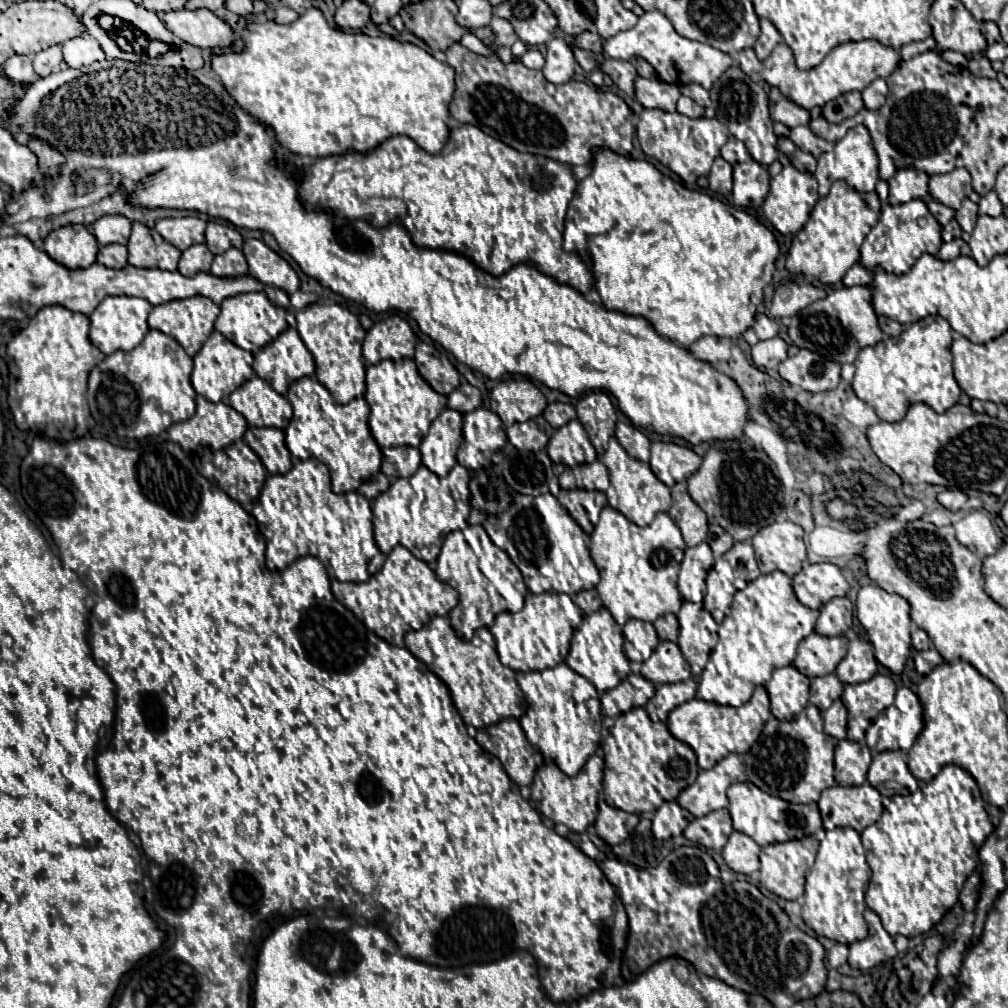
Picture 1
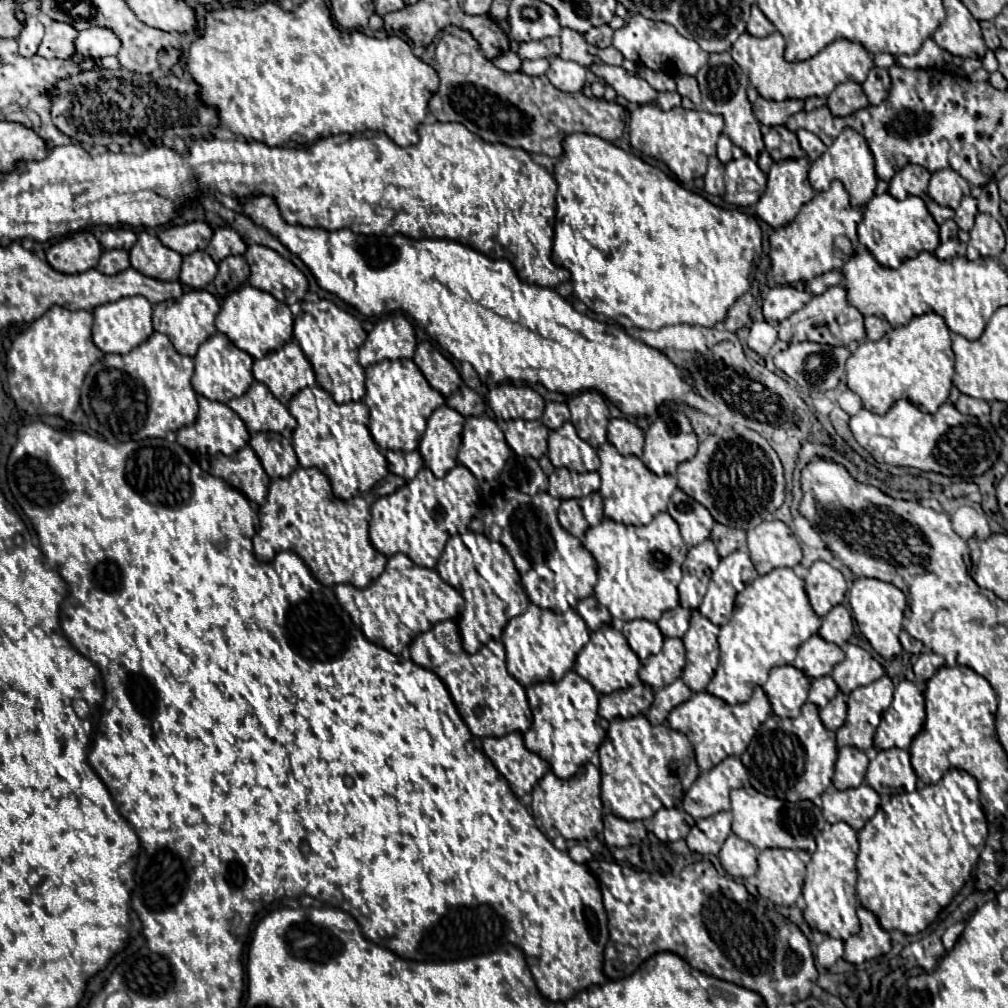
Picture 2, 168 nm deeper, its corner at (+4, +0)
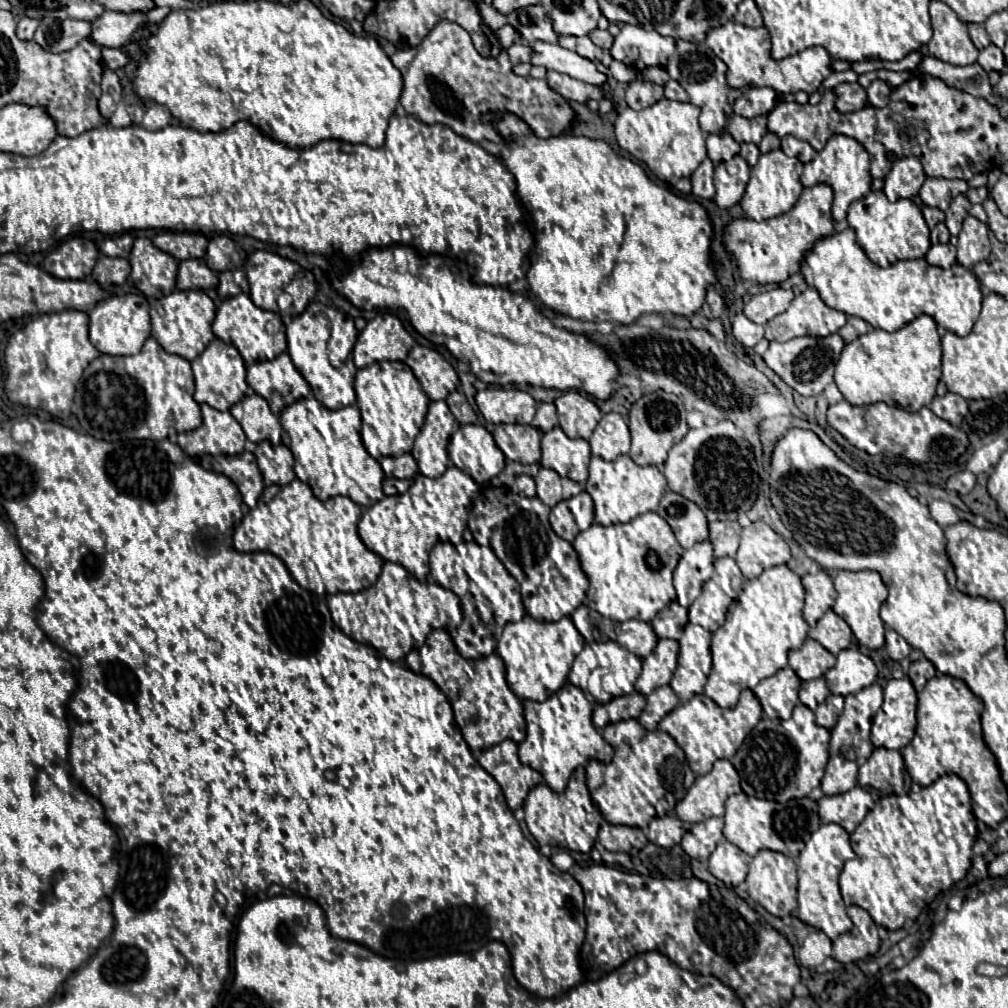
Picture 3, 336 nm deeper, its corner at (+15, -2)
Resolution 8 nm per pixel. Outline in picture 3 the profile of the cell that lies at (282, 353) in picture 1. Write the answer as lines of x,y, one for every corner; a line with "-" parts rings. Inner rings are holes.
281,353
273,361
259,361
251,365
247,369
247,383
257,395
269,401
275,415
279,415
291,403
311,395
309,383
295,369
287,353

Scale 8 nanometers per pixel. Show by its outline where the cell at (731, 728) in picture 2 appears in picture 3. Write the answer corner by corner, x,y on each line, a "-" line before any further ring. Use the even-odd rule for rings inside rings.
745,689
741,691
741,699
733,709
721,709
707,695
695,695
691,701
681,703
677,709
665,715
665,719
659,723
659,729
677,741
677,745
685,751
691,769
697,775
705,775
711,771
717,759
731,759
735,755
743,739
759,723
761,717
763,709
759,699
749,689

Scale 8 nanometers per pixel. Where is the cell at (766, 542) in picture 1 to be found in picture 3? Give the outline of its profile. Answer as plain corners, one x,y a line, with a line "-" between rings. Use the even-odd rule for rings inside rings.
755,521
741,533
741,545
737,551
737,565
747,579
755,579
761,571
783,565
791,559
787,541
777,535
767,523

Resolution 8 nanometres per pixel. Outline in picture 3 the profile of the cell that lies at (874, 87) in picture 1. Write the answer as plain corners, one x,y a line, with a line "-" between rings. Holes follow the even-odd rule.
875,79
869,87
867,87
867,95
869,95
869,105
873,107
885,107
889,103
889,95
891,95
891,87
881,81

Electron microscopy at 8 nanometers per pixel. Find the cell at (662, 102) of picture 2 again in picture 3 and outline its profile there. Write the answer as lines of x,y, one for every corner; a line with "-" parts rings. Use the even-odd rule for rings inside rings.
633,81
627,87
625,101
631,109
645,109
663,97
663,87
649,81

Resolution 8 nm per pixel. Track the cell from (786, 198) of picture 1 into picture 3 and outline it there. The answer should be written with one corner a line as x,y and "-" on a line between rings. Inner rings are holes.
781,149
761,155
757,165
751,167
749,183
747,183
745,193
739,201
741,209
745,211
745,217
761,221
761,219
777,217
777,215
789,211
803,191
803,185
799,181
801,171
803,171
803,163
797,157
787,157

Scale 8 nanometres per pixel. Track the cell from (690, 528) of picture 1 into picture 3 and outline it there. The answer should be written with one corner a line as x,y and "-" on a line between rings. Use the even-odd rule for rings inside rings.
667,491
661,499
657,513
671,525
683,549
689,549
709,537
709,523
705,513
683,495

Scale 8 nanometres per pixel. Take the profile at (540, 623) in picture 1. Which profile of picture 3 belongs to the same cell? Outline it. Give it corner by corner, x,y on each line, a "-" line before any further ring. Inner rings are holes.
529,615
523,617
519,623
507,623
503,629
503,637
497,645
499,657
505,661
507,667
507,683
511,691
523,701
545,701
555,691
559,691
567,683
567,675
575,655
583,649
585,639
575,629
569,617
557,623
537,623

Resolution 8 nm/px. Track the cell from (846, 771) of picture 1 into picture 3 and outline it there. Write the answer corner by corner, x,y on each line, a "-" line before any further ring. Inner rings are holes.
833,755
825,767
825,777
821,779
823,793
837,795
853,789
855,785
857,785
857,763

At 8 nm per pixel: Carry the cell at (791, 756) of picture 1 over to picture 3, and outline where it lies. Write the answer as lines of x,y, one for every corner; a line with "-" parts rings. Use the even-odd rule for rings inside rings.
803,703
793,709
791,719
799,729
801,739
789,737
779,719
773,721
763,717
731,759
733,767
737,767
737,773
741,775
741,787
747,795
787,803
789,799
807,797
811,789
819,787
829,759
829,731
815,723
813,711

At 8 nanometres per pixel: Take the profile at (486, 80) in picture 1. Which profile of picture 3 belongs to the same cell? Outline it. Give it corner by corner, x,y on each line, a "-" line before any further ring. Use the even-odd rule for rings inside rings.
439,23
419,47
395,51
391,55
391,63
403,75
399,103
409,115
419,117
427,125
443,123
457,135
475,143
481,139
491,139
495,143
505,141
495,129
481,121
481,113
487,111
515,113
535,131
537,137
561,135
571,127
575,117
569,103
561,99
561,95
557,95
545,81
515,75
509,57
481,57
475,51
469,33
457,23

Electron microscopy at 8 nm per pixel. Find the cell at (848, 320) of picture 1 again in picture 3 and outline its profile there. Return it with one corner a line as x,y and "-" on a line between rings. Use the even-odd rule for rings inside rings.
811,287
799,291
791,301
789,309
773,317
765,325
767,341
789,341
793,337
827,337
837,333
847,321
847,315
827,307
817,291

